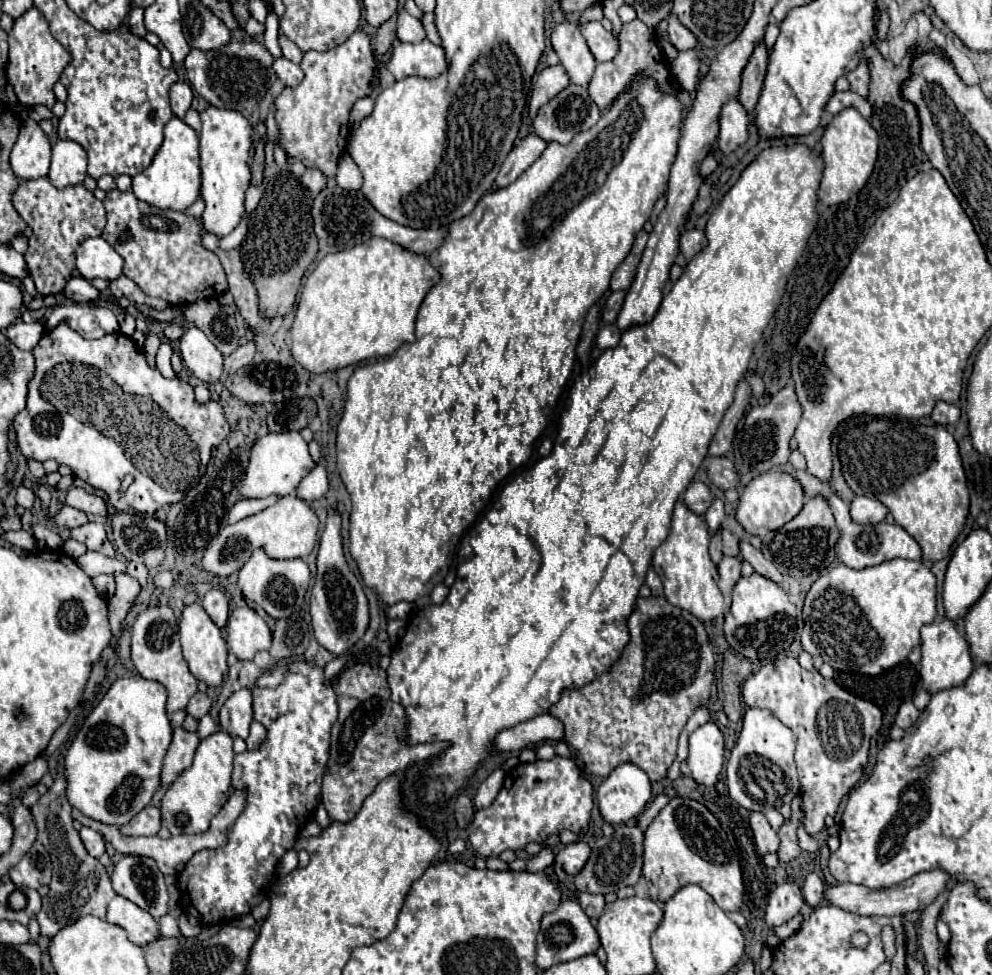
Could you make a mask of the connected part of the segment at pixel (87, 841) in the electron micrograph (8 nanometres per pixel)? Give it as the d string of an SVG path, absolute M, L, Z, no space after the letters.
M82 827L80 829L80 837L82 837L82 843L86 847L86 851L92 855L92 857L100 857L104 853L104 839L100 833L92 831L90 827Z

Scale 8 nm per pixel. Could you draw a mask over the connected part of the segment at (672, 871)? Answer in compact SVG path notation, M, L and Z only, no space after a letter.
M674 797L654 817L644 833L644 867L642 875L648 883L650 897L666 903L682 885L700 885L724 911L740 911L744 899L744 879L736 851L718 819L698 801Z

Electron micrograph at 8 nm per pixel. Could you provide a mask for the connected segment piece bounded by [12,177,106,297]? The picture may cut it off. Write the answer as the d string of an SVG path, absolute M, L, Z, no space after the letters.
M40 177L32 181L20 181L20 187L12 197L12 205L34 231L34 239L30 239L24 259L38 291L36 297L60 293L74 271L76 247L84 239L100 235L106 225L106 209L102 201L96 199L94 193L84 185L74 185L60 191L46 177Z

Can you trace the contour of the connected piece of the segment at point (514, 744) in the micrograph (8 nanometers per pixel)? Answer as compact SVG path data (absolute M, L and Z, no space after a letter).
M546 713L498 733L498 737L494 737L494 749L504 753L522 751L528 745L540 741L560 741L562 737L564 737L562 721Z

